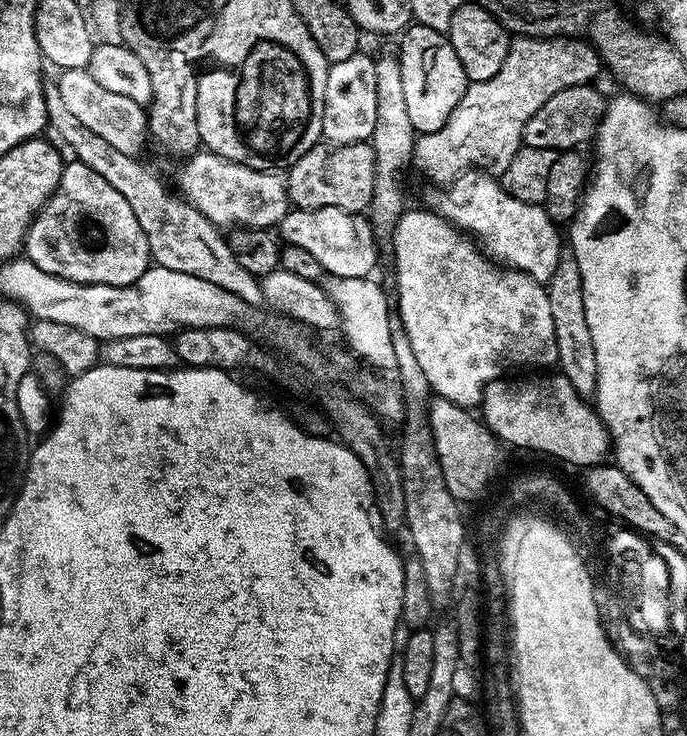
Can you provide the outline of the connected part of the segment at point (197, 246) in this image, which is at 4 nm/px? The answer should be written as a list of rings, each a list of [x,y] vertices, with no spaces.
[[[50,80],[45,83],[44,97],[46,98],[47,125],[57,130],[66,144],[73,148],[79,163],[90,166],[90,170],[94,170],[94,174],[102,174],[102,178],[106,178],[106,182],[110,182],[110,186],[114,186],[114,190],[118,190],[118,194],[122,194],[122,198],[126,198],[126,202],[130,202],[130,210],[134,210],[134,218],[138,218],[138,226],[142,226],[142,234],[146,234],[146,242],[150,246],[152,259],[159,267],[166,270],[179,270],[182,274],[194,274],[194,278],[206,278],[206,282],[214,282],[214,286],[222,286],[226,290],[230,290],[232,294],[242,298],[247,304],[257,306],[264,304],[259,279],[248,273],[239,264],[235,253],[228,244],[225,233],[217,225],[210,223],[194,205],[189,204],[175,191],[173,191],[174,193],[167,192],[163,182],[144,165],[139,164],[141,161],[137,157],[122,154],[122,150],[114,150],[114,146],[110,146],[110,142],[106,142],[106,138],[98,138],[98,134],[94,134],[86,126],[82,126],[82,122],[78,122],[78,118],[67,109],[55,81]]]

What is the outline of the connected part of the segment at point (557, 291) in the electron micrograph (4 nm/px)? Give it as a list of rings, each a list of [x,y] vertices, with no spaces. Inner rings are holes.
[[[570,252],[561,253],[555,272],[546,285],[550,314],[553,317],[555,341],[558,344],[557,367],[577,393],[593,397],[597,386],[597,359],[594,357],[593,339],[586,324],[585,306],[582,302],[581,272],[577,260]]]

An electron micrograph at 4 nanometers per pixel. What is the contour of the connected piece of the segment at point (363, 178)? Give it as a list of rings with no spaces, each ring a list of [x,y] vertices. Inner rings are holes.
[[[371,143],[316,144],[287,169],[288,199],[298,208],[337,208],[363,213],[374,194],[375,152]]]

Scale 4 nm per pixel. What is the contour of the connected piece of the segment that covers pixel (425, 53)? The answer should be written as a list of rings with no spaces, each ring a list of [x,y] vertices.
[[[416,22],[403,33],[402,39],[398,61],[402,93],[413,130],[416,134],[442,130],[468,89],[466,70],[462,70],[462,62],[458,62],[458,54],[454,54],[454,46],[445,33]]]

